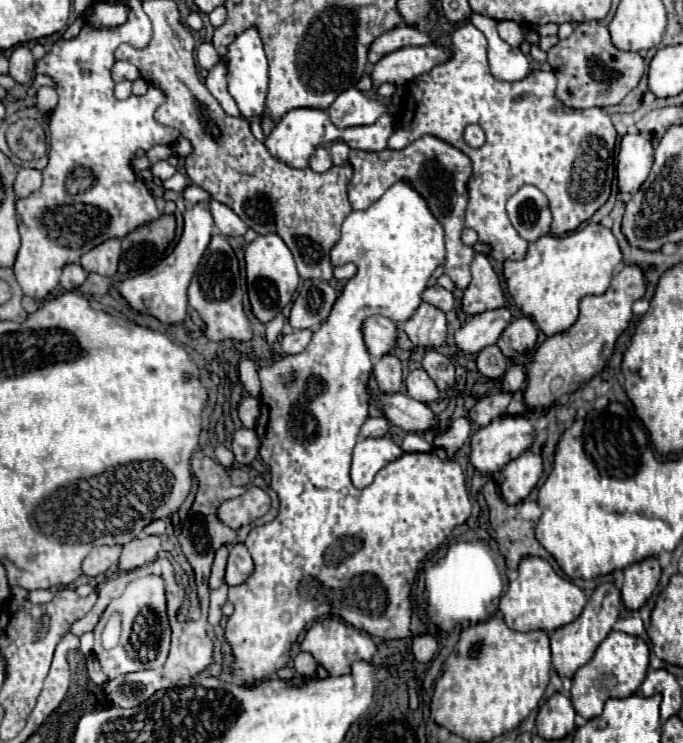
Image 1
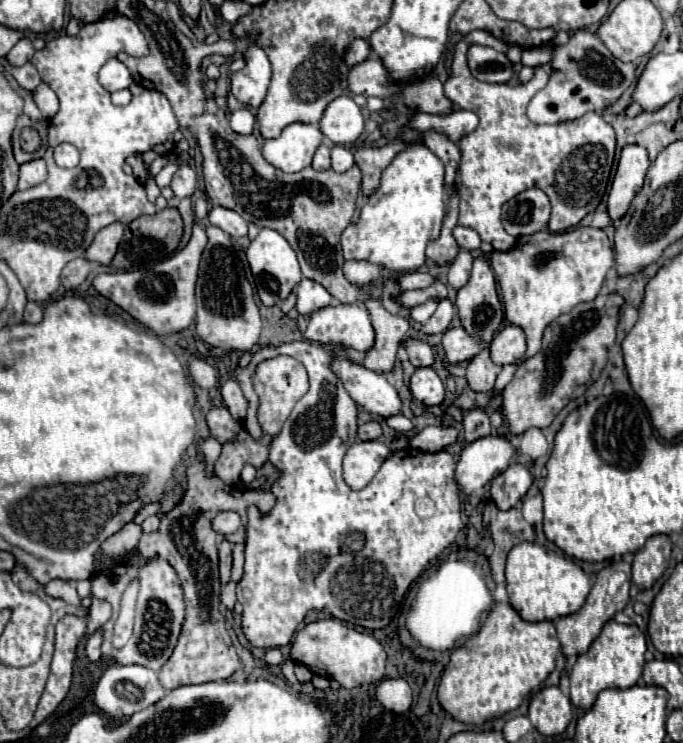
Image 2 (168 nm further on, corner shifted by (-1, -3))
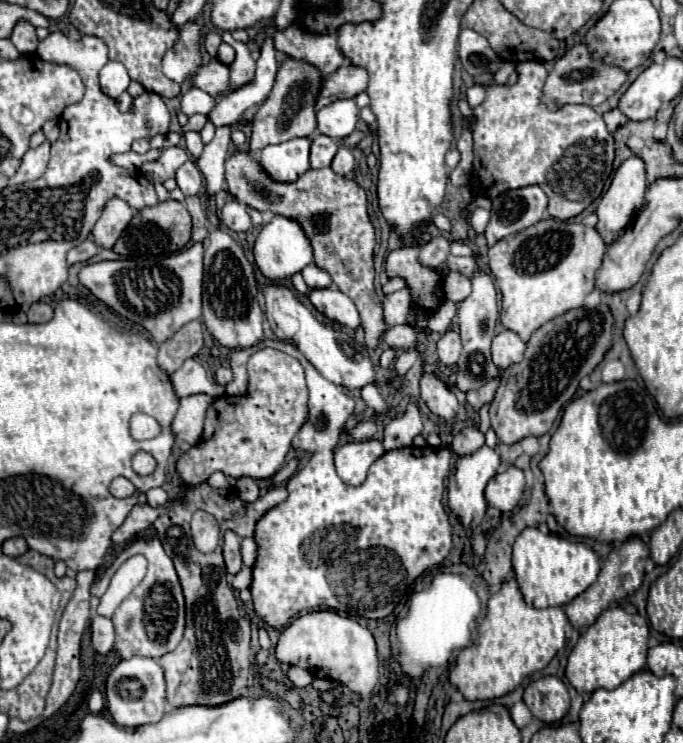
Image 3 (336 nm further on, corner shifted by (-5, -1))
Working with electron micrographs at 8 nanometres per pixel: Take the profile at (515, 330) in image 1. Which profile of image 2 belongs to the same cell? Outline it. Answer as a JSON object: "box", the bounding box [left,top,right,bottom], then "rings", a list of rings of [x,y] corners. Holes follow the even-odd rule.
{"box":[490,326,526,364],"rings":[[[504,326],[490,344],[490,354],[496,364],[510,364],[522,358],[526,352],[526,332],[520,326]]]}

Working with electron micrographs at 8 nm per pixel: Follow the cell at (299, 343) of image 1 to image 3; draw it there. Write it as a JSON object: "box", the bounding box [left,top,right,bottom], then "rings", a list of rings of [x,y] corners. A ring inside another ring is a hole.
{"box":[308,284,360,330],"rings":[[[330,284],[326,288],[310,288],[308,298],[316,306],[316,310],[322,312],[324,316],[328,316],[352,330],[356,330],[360,326],[360,314],[356,310],[354,302],[344,292],[340,292],[336,284]]]}

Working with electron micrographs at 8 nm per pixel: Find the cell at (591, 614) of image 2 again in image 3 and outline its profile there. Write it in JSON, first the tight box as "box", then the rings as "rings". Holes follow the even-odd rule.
{"box":[564,538,650,628],"rings":[[[630,538],[626,542],[622,542],[620,546],[612,548],[612,552],[608,554],[604,566],[600,568],[598,580],[586,588],[582,594],[578,594],[578,598],[574,598],[572,602],[568,602],[564,606],[568,620],[576,626],[576,628],[586,628],[588,624],[592,624],[596,620],[596,616],[600,616],[602,610],[606,610],[610,604],[618,602],[620,598],[626,598],[628,594],[632,594],[634,590],[638,590],[643,582],[645,575],[646,561],[650,558],[648,546],[640,538]]]}

